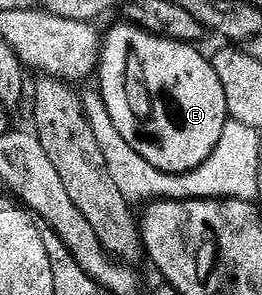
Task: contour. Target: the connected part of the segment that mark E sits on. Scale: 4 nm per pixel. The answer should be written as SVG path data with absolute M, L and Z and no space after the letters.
M126 20L120 23L102 39L97 67L97 89L103 95L109 116L117 132L125 136L125 144L153 164L153 168L166 174L188 174L209 160L225 132L229 121L225 88L221 88L221 80L217 80L211 58L203 55L199 48L158 38Z

